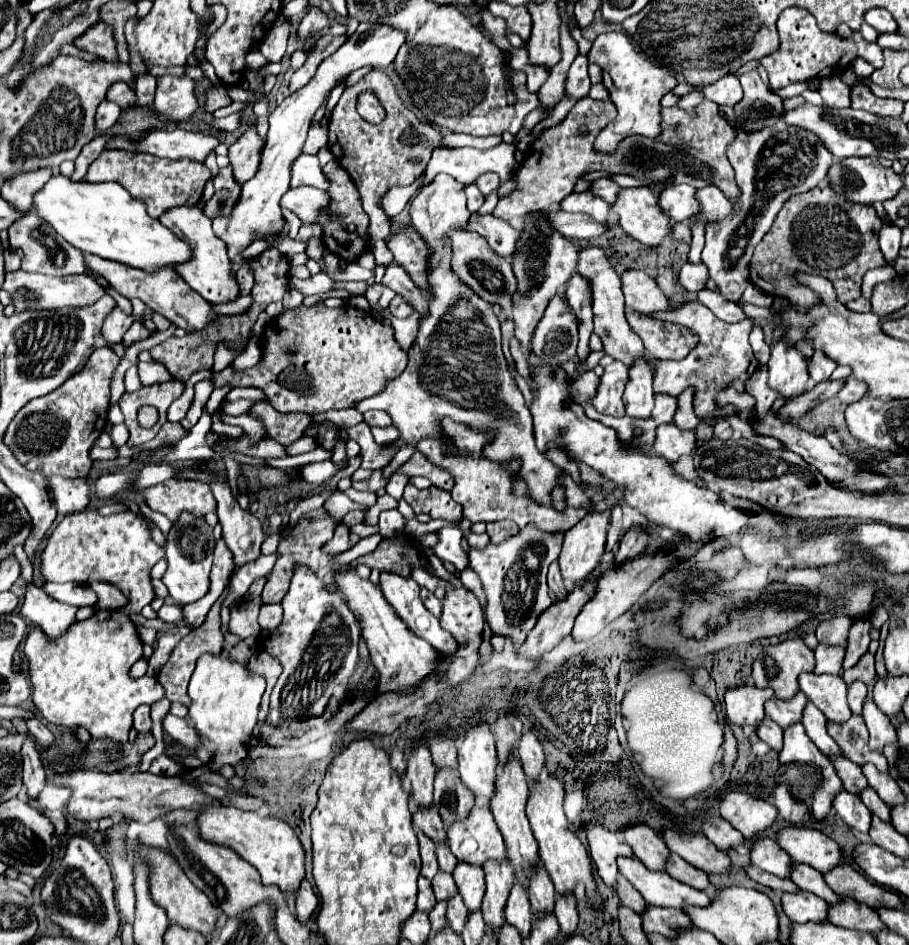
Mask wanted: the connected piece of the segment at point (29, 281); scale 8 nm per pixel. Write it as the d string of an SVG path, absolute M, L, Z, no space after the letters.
M24 270L6 272L2 288L12 294L12 302L16 310L26 310L26 308L54 310L54 308L64 308L64 306L88 306L88 304L94 304L100 298L100 294L104 294L104 288L100 288L96 278L90 274L44 276L44 274L30 274Z

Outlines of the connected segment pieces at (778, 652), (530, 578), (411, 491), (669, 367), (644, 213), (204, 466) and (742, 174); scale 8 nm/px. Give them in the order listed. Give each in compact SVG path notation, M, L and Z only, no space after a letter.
M792 638L784 640L776 646L766 646L756 660L752 662L752 678L756 686L772 688L776 692L776 698L788 700L798 692L798 676L802 672L812 672L814 670L814 652L804 644L802 638Z
M534 524L522 528L516 536L486 548L470 546L470 568L480 576L482 590L488 596L486 620L494 634L508 636L516 646L524 644L528 632L534 628L540 612L552 604L550 588L546 584L548 566L558 558L564 532L544 532Z
M408 484L404 492L404 500L412 506L412 510L426 512L432 518L440 518L446 522L458 522L462 520L462 508L452 500L452 496L444 490L438 490L430 486L428 490L418 490L416 486Z
M688 302L682 304L680 308L672 310L672 312L660 312L660 314L652 314L660 320L666 322L674 322L674 324L682 324L690 330L694 330L700 336L698 346L680 362L674 360L652 360L652 364L656 364L656 376L654 376L654 392L656 394L668 394L668 396L678 396L680 390L686 388L694 388L694 408L696 408L696 416L702 418L706 414L728 414L728 416L736 416L734 406L724 406L724 408L716 408L714 398L720 390L732 386L736 390L744 390L744 382L754 374L758 360L752 354L750 342L748 342L748 334L752 328L750 318L738 322L738 324L728 324L718 320L706 306L702 306L700 302Z
M624 188L612 210L620 216L620 228L644 246L656 248L672 234L672 220L658 206L658 194L650 188Z
M198 460L192 464L192 468L198 468L198 470L210 470L214 474L214 480L210 482L210 488L212 488L212 494L218 502L218 518L220 518L220 524L222 524L222 538L226 540L228 548L232 550L232 554L236 556L236 568L240 568L242 564L250 562L250 560L256 560L260 556L260 546L264 542L266 535L262 532L262 522L250 514L248 510L242 510L232 494L232 488L228 486L226 482L226 470L224 470L224 464L220 460Z
M784 120L756 132L738 128L736 138L726 148L726 154L736 172L740 198L732 202L732 212L726 218L708 222L702 260L710 270L710 278L718 284L718 290L738 304L744 288L750 284L748 264L754 246L770 230L778 210L790 196L808 192L826 178L834 164L834 156L814 132L788 126Z

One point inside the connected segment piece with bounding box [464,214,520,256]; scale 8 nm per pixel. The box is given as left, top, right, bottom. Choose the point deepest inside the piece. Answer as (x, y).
(501, 236)

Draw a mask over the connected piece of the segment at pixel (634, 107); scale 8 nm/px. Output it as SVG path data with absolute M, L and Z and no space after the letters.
M626 32L600 34L594 40L594 46L588 54L588 60L598 64L604 70L602 82L610 92L610 100L618 108L616 120L612 124L608 124L598 134L598 138L594 142L594 150L600 152L600 154L614 154L618 144L632 134L640 134L640 136L648 136L648 138L658 136L662 132L660 100L662 100L664 94L672 92L678 86L674 72L668 66L656 62L646 52L642 52Z

